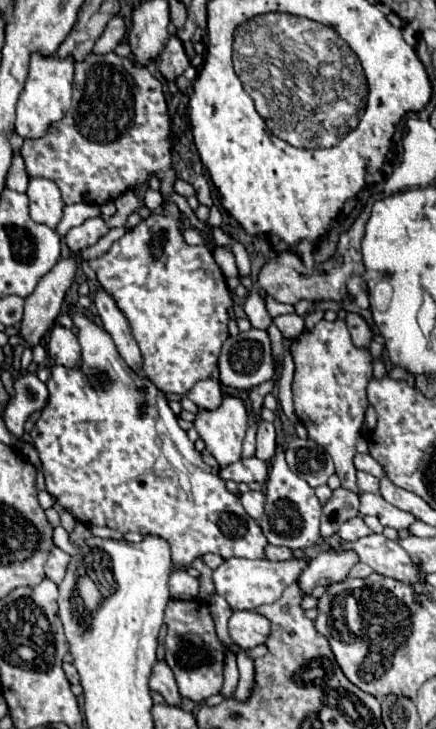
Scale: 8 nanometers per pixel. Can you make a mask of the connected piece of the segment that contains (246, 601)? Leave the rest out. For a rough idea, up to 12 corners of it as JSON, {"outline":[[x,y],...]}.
{"outline":[[228,559],[214,571],[216,593],[232,609],[274,603],[308,567]]}

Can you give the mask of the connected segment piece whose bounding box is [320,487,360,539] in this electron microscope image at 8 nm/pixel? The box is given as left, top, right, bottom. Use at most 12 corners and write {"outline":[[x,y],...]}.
{"outline":[[336,489],[322,509],[326,539],[358,515],[358,495]]}

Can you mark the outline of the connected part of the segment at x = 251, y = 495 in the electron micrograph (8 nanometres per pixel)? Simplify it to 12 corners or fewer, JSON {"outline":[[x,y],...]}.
{"outline":[[248,491],[240,501],[252,519],[264,513],[264,493]]}

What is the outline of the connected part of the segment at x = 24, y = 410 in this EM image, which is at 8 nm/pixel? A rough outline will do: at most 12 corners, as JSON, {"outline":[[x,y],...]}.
{"outline":[[32,373],[14,381],[16,395],[4,409],[6,429],[24,447],[26,419],[42,409],[46,385]]}

